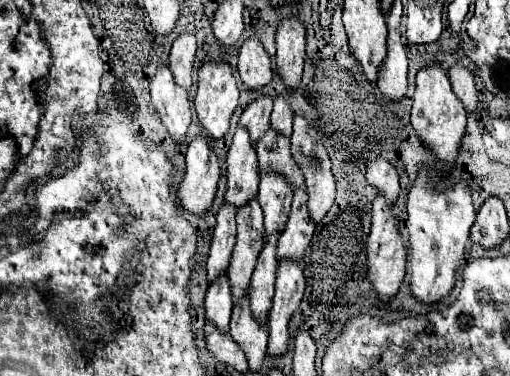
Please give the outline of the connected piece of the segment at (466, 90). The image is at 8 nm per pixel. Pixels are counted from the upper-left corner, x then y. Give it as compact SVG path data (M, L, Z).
M454 65L448 69L448 77L452 81L452 89L458 95L458 99L464 103L466 111L472 111L478 101L478 91L474 87L474 73L468 67Z

